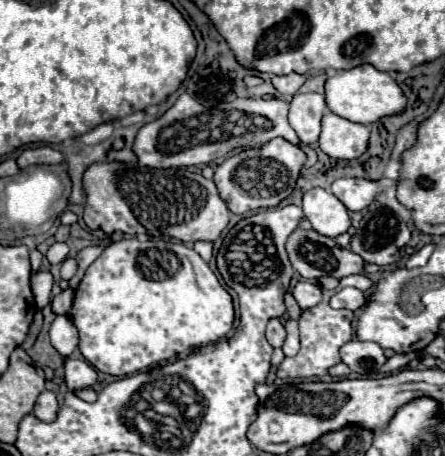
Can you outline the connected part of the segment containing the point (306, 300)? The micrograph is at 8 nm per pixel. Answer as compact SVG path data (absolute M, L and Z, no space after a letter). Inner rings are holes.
M301 280L293 288L293 296L295 296L299 308L307 310L307 308L313 308L313 306L317 306L321 302L321 288L317 284L313 284L313 282Z

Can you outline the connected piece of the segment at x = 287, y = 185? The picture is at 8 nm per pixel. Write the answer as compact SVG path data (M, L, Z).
M275 138L259 148L257 158L251 158L245 154L227 158L215 170L213 180L217 184L219 196L227 202L229 210L233 214L245 214L245 212L251 212L257 208L279 206L283 202L283 198L287 198L291 194L291 190L295 188L305 162L307 162L307 156L299 146L295 146L283 138Z

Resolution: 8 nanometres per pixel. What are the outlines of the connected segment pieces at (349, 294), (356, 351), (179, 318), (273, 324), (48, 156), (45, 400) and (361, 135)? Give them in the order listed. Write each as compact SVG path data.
M341 288L333 298L331 298L331 306L333 308L347 308L347 310L357 310L367 302L365 294L357 288Z
M357 338L341 346L341 360L361 378L381 378L381 366L387 362L377 342L361 342Z
M125 238L107 246L105 252L85 270L83 280L75 290L69 318L79 330L81 354L95 370L113 376L129 376L171 360L189 348L199 348L223 338L233 328L235 310L233 298L197 252L177 242L139 242L135 238Z
M271 318L269 320L269 324L267 324L267 340L269 340L269 344L273 348L283 346L283 342L285 342L285 328L283 328L279 318Z
M45 146L45 148L33 148L33 150L25 150L19 158L17 158L17 164L19 168L27 168L29 164L61 164L65 162L63 160L63 154Z
M45 390L45 392L41 392L39 398L37 398L37 404L35 404L35 408L33 408L33 414L35 414L39 420L43 420L43 422L51 422L51 420L55 420L57 410L59 410L59 404L57 404L55 394L49 392L49 390Z
M327 112L323 116L323 130L319 138L321 150L337 160L357 160L367 152L371 130L363 124L339 118Z

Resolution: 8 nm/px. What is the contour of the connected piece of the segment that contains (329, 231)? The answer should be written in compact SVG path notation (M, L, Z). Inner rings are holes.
M313 188L303 194L303 212L313 230L323 236L337 238L351 228L351 218L343 202L329 190Z

